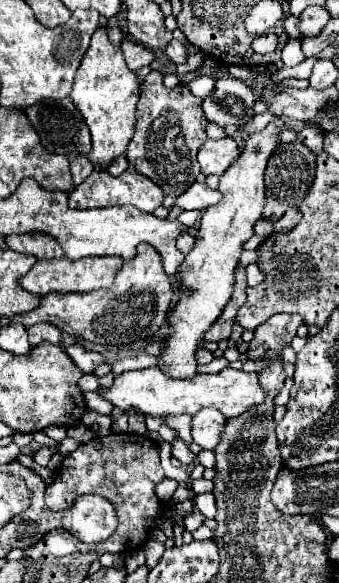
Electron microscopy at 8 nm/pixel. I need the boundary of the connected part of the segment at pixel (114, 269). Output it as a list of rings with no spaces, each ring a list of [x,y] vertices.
[[[84,257],[78,261],[70,259],[54,259],[54,261],[36,261],[36,265],[20,279],[20,287],[34,293],[34,295],[46,295],[52,291],[58,293],[88,293],[96,289],[108,289],[114,281],[114,275],[118,273],[118,267],[122,267],[122,259],[118,257]]]

